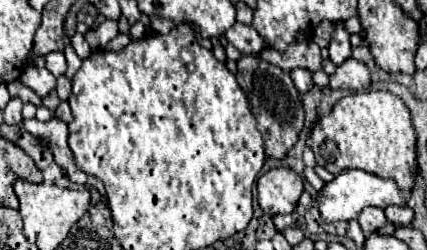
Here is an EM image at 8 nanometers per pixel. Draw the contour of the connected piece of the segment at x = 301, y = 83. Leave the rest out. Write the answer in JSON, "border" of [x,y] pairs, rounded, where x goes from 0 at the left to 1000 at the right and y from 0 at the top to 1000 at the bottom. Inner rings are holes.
{"border":[[[691,272],[681,280],[681,320],[691,328],[696,360],[710,376],[719,368],[728,344],[733,344],[733,320],[728,320],[728,288],[724,280],[710,280],[710,272]]]}

